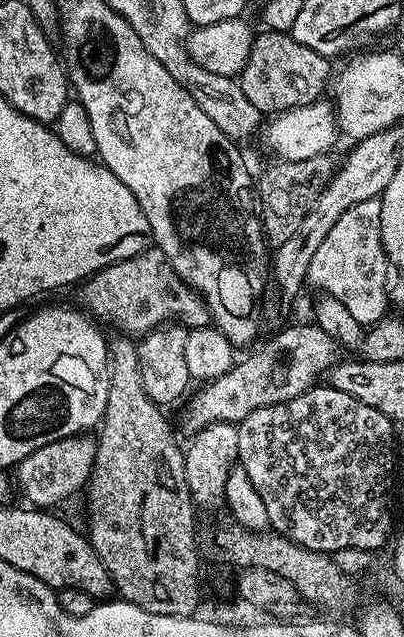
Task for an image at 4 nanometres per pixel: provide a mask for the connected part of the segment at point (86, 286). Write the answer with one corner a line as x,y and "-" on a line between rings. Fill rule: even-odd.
158,247
105,267
82,282
77,292
78,308
90,314
96,322
112,325
115,331
132,339
142,338
158,325
168,323
181,325
186,330
212,324
211,312
203,298
185,284
177,271
173,271
169,259
165,259

